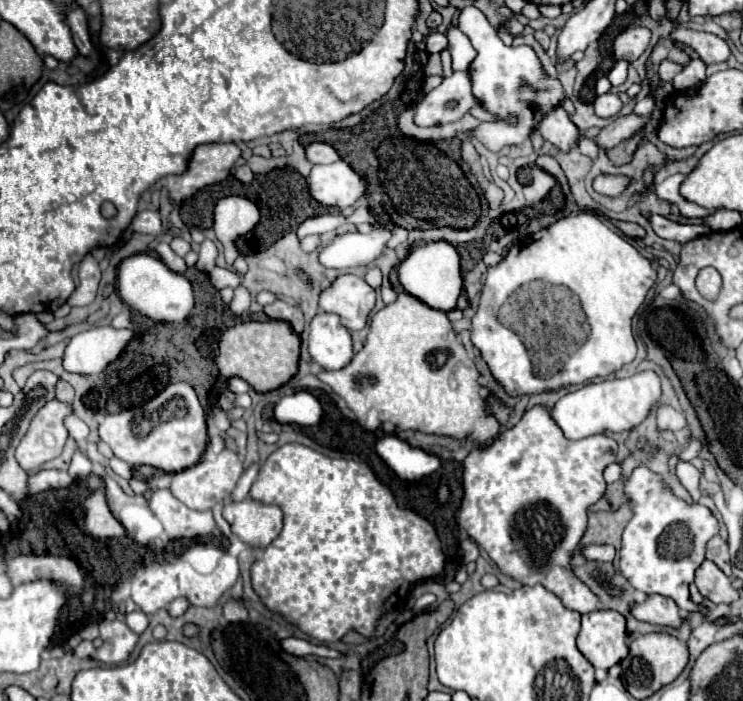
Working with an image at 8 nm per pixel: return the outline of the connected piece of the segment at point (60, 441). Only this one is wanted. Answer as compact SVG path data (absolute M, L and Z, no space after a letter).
M51 400L47 406L43 406L43 410L39 410L17 446L17 462L23 470L37 470L41 464L57 458L63 452L69 436L63 420L71 412L71 406L59 400Z

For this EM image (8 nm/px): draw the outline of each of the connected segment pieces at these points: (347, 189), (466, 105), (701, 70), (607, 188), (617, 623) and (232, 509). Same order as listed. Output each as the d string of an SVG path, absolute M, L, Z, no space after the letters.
M345 160L313 166L307 176L307 184L309 194L325 206L345 208L365 196L363 178Z
M455 72L423 96L415 108L415 124L435 126L455 122L473 106L477 106L477 102L471 94L469 72Z
M693 58L675 78L673 78L673 84L675 84L675 90L695 90L701 80L705 80L705 62L701 58Z
M597 176L593 188L607 196L619 196L627 188L629 180L625 176Z
M595 610L581 616L579 650L595 668L609 670L627 656L625 618L613 610Z
M257 500L231 502L223 508L223 518L247 546L267 548L283 528L283 512L275 504Z

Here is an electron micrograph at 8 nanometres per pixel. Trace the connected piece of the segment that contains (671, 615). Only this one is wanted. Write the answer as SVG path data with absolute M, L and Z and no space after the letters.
M651 594L651 596L647 596L645 602L633 604L631 614L641 622L661 624L661 626L675 626L677 628L683 622L677 604L671 602L671 598L661 596L661 594Z

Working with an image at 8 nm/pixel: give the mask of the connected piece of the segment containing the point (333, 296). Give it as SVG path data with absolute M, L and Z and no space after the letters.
M343 274L321 294L319 308L339 314L347 330L363 330L369 312L375 308L375 290L363 278Z

